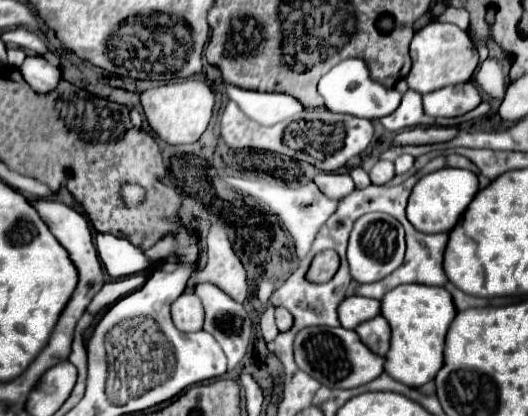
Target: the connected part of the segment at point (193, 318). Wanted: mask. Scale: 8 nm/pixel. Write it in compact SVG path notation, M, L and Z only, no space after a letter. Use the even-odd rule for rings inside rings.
M186 291L172 303L172 321L180 331L200 331L204 323L204 311L200 299Z

